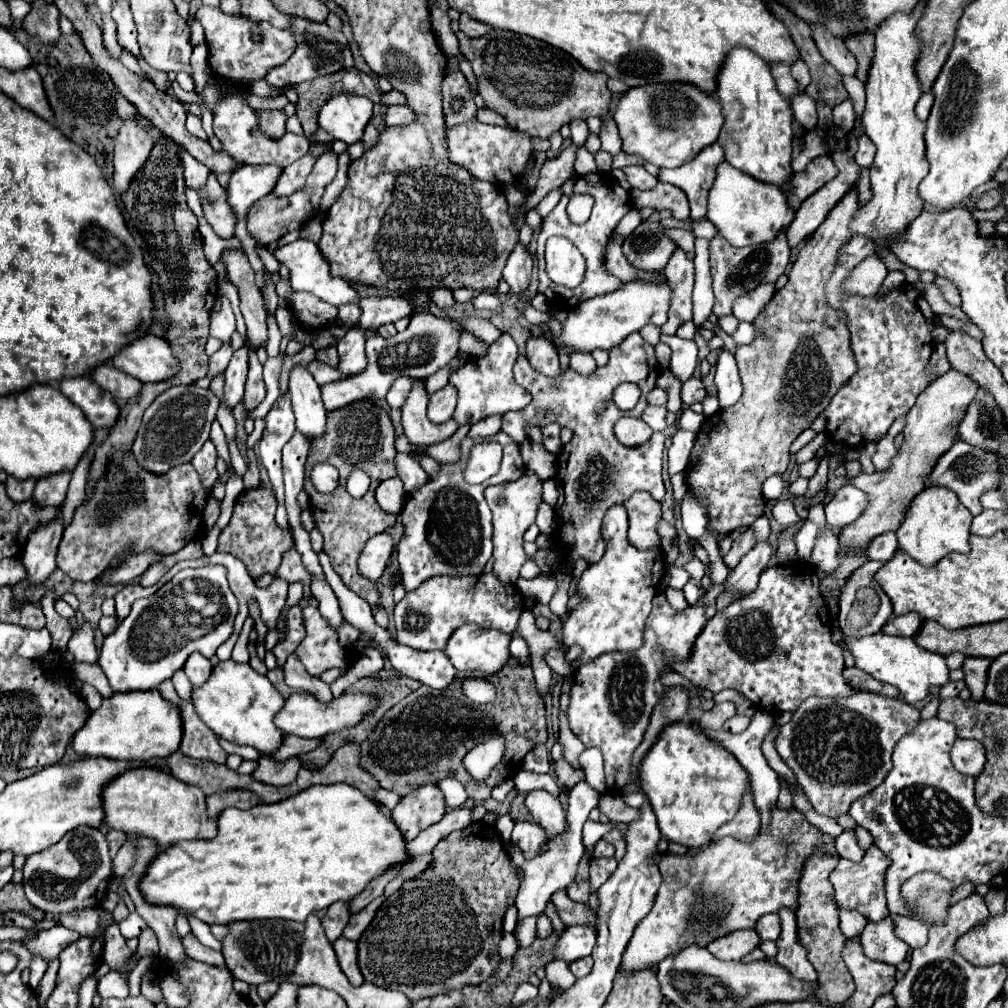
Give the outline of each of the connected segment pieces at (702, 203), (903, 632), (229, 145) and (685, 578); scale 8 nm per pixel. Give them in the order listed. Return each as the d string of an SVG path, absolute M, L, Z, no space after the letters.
M711 144L697 156L693 162L683 164L675 170L659 170L659 180L679 186L691 204L691 218L705 220L707 218L707 194L717 176L717 166L725 160L725 152L719 144Z
M907 612L903 616L893 616L893 620L889 620L889 624L885 624L883 632L891 634L891 636L913 638L919 634L921 624L923 624L923 618L917 616L917 612Z
M223 96L217 106L213 108L213 132L221 140L223 150L227 150L237 162L241 164L269 164L275 162L283 168L287 168L293 160L301 158L309 150L309 140L305 136L297 136L291 132L285 132L281 138L269 138L259 130L259 118L257 110L253 110L243 96Z
M671 566L669 572L671 572L669 588L673 588L673 590L683 590L683 586L689 582L689 572L685 572L683 568L677 568L677 566Z

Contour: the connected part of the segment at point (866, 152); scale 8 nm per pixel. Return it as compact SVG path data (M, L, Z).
M863 134L863 136L859 138L859 150L857 150L857 154L855 154L855 160L857 160L857 164L859 164L861 168L869 168L869 166L873 164L873 158L875 158L875 146L873 146L873 142Z

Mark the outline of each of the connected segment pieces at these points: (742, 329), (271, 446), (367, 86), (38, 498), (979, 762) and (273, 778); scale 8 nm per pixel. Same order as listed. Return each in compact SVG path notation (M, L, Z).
M739 322L739 328L733 334L733 340L735 340L735 344L751 344L755 340L755 334L757 334L757 330L749 322Z
M281 396L271 412L265 416L265 432L259 442L259 454L261 462L269 472L269 480L275 492L275 498L279 502L277 508L277 524L281 528L287 528L287 512L285 512L285 502L283 502L283 472L281 472L281 448L283 444L293 436L295 426L293 426L293 416L291 416L291 404L289 396Z
M359 72L359 86L353 90L353 94L357 94L357 96L367 96L369 100L373 100L373 102L381 102L381 92L379 92L379 88L375 86L375 82L367 76L367 74L363 74L363 72Z
M61 472L61 476L51 476L45 480L39 480L33 492L33 502L39 508L45 506L61 506L67 494L67 486L69 486L71 474L69 472Z
M957 738L951 750L953 766L962 774L979 776L985 766L985 746L973 739Z
M261 756L259 766L251 774L255 780L263 784L273 784L273 786L287 786L295 780L297 770L301 768L301 762L297 758L289 758L285 762L277 762L273 758Z

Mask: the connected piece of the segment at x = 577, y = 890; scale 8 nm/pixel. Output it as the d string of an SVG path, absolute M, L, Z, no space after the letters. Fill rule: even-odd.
M581 882L581 884L571 884L567 888L569 896L573 896L575 902L583 902L583 904L589 904L593 910L597 908L597 894L589 892L589 882Z

